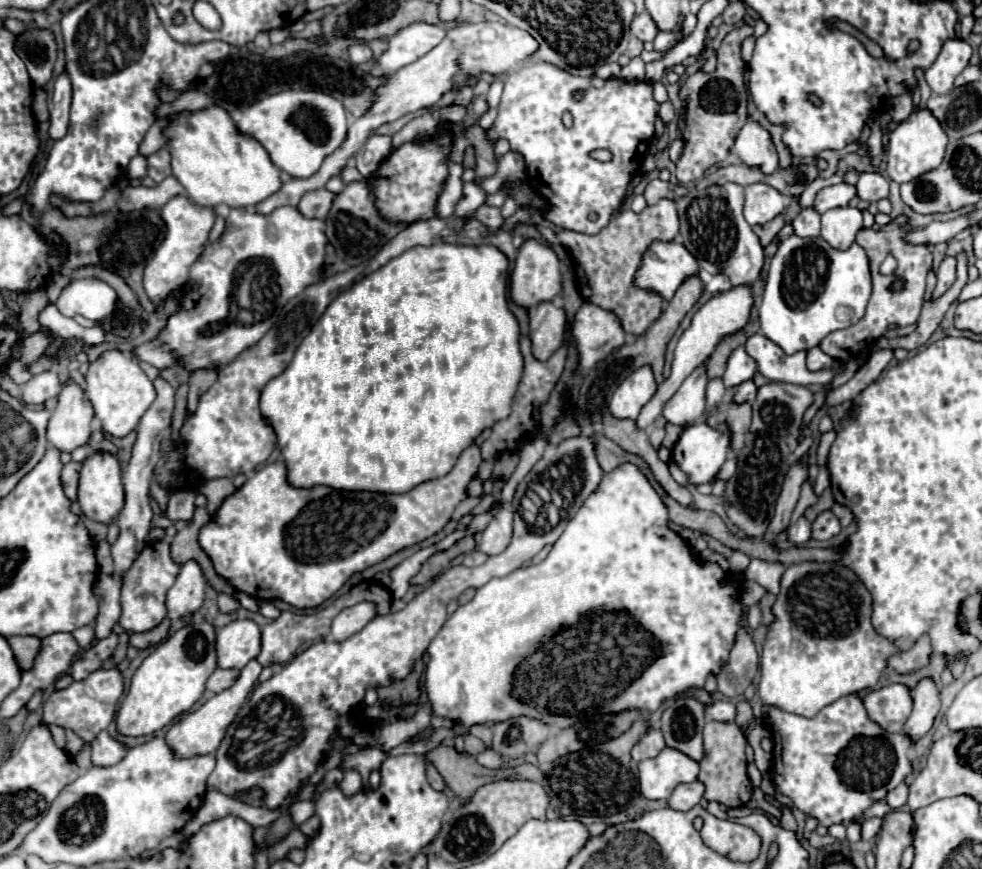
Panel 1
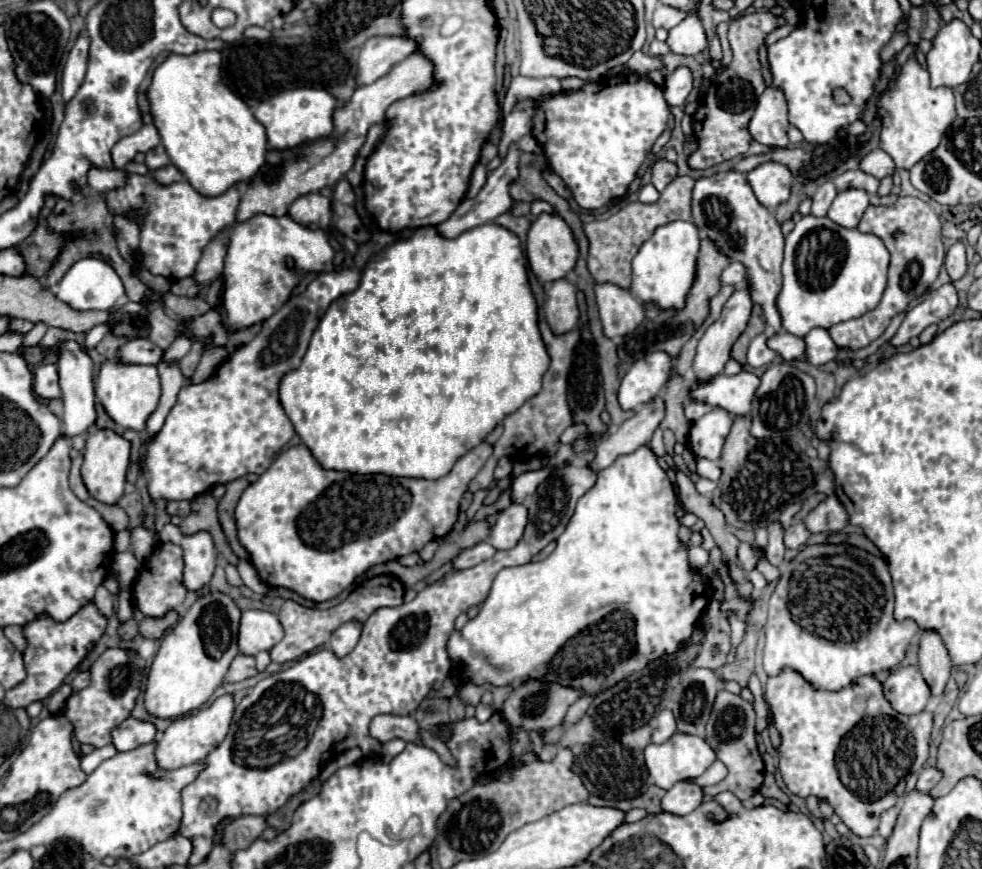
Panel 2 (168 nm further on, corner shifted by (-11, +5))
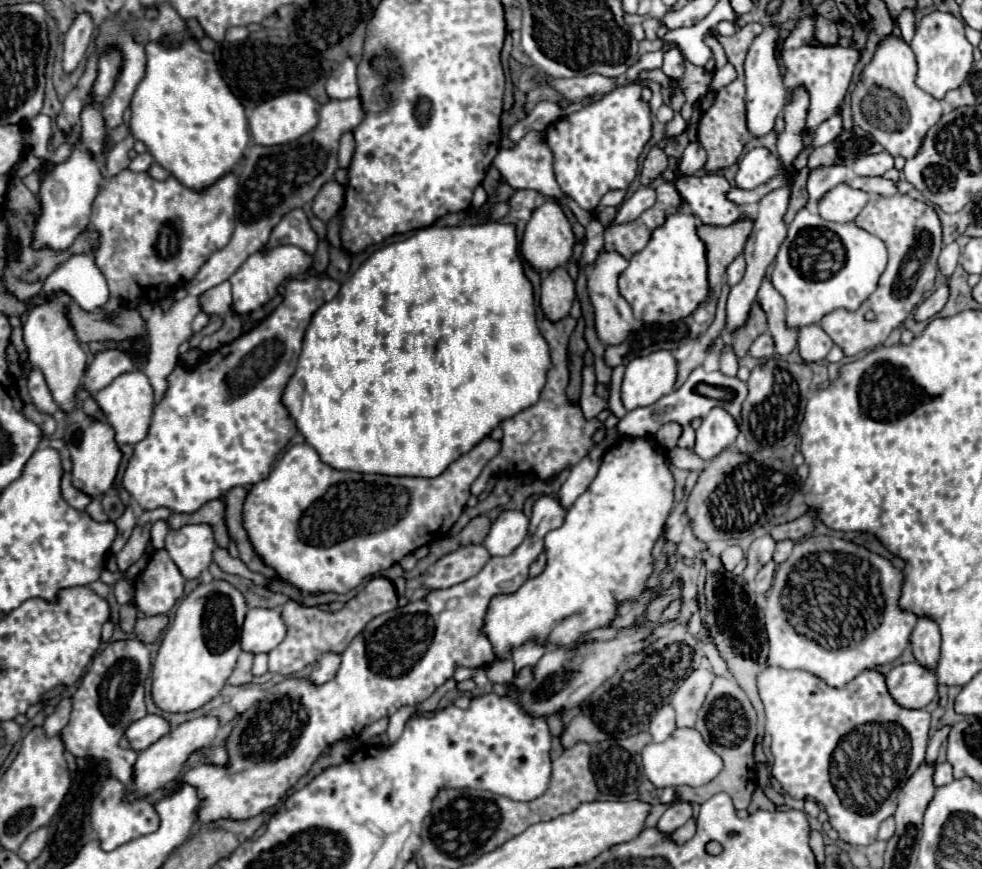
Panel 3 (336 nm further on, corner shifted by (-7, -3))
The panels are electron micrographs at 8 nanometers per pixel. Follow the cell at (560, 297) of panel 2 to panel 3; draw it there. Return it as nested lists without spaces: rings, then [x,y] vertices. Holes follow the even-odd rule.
[[[559,266],[545,274],[541,282],[541,308],[553,322],[569,316],[575,300],[575,282],[565,266]]]

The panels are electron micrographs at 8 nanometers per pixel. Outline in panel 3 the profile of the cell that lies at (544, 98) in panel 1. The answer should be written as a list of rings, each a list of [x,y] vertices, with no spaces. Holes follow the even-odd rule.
[[[639,84],[615,88],[603,100],[551,124],[545,138],[555,156],[555,178],[563,194],[591,212],[611,188],[627,188],[633,182],[639,154],[651,138],[649,104],[641,100]]]

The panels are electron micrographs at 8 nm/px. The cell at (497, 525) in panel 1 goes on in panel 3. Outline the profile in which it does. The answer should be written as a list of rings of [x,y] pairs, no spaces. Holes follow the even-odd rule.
[[[505,510],[491,524],[483,546],[491,556],[509,556],[527,536],[529,520],[521,510]]]

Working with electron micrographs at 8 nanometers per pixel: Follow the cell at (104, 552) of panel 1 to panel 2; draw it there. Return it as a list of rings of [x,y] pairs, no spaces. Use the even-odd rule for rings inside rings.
[[[121,530],[115,534],[115,542],[113,542],[113,548],[115,552],[127,552],[131,546],[129,542],[129,530]]]

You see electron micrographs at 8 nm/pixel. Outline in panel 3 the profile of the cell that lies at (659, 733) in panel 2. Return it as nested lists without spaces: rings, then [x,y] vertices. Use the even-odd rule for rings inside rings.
[[[665,704],[665,708],[659,708],[657,716],[651,720],[651,736],[653,736],[653,742],[663,742],[667,740],[673,730],[675,730],[675,712],[673,712],[673,706],[671,704]]]

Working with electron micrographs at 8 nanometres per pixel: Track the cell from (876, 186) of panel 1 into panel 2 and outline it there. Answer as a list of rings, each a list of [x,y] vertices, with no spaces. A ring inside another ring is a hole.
[[[873,150],[861,160],[861,170],[875,176],[877,180],[883,180],[885,176],[891,176],[895,172],[895,164],[887,152]]]

